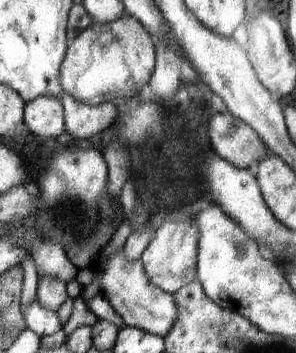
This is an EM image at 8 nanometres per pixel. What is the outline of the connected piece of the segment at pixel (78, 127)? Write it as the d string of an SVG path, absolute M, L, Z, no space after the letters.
M64 91L59 100L64 110L66 131L76 139L88 139L102 133L118 119L119 108L113 102L86 105Z

